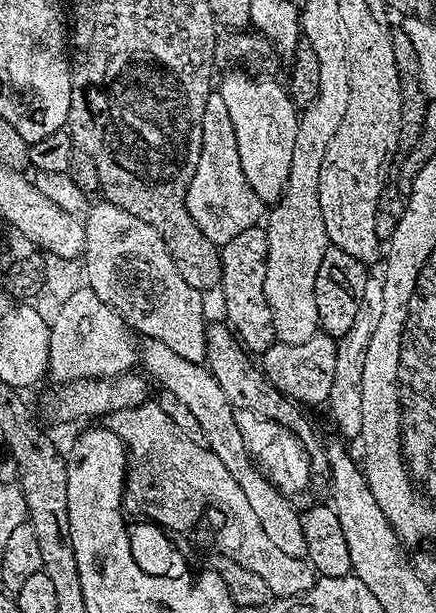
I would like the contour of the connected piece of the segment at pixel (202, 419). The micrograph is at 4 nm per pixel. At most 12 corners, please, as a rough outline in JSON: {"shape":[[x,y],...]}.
{"shape":[[145,338],[143,370],[176,394],[266,537],[304,559],[300,511],[256,466],[207,367]]}

